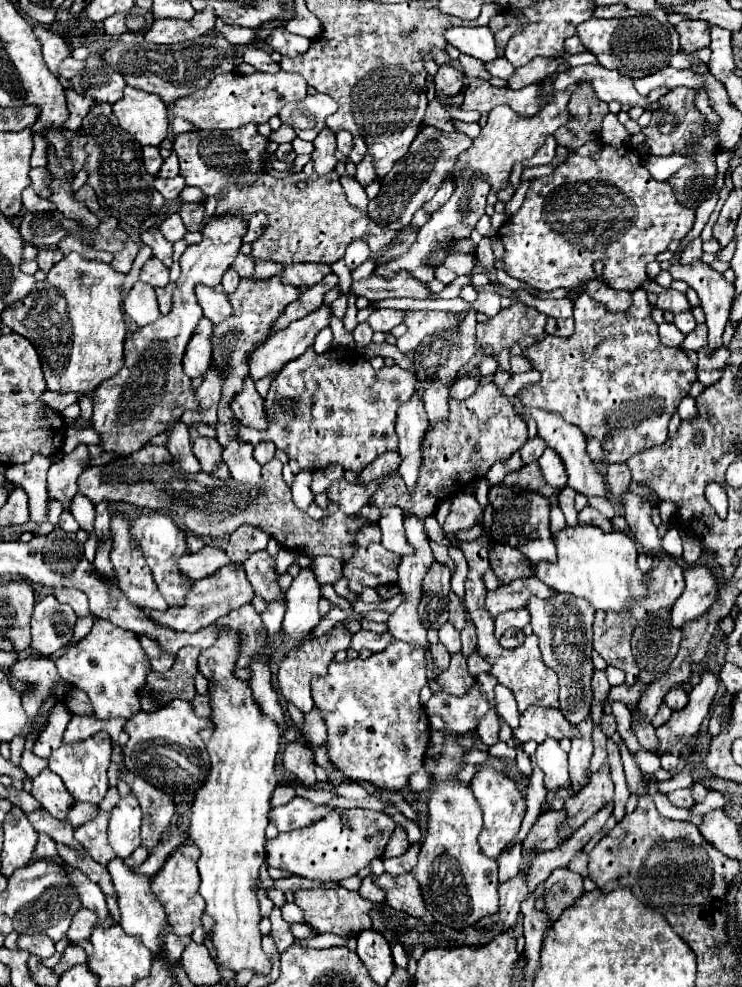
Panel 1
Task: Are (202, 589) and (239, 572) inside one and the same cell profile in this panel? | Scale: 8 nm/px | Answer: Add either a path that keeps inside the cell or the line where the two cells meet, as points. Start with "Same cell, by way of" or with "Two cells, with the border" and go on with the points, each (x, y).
Same cell, by way of (221, 592), (236, 583)

